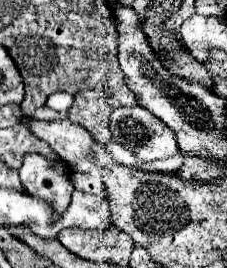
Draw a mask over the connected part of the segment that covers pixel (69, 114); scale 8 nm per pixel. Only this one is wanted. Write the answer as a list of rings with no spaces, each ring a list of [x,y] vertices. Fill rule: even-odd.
[[[78,91],[74,95],[74,103],[68,111],[54,111],[46,105],[42,105],[36,113],[34,119],[70,119],[78,125],[82,125],[84,129],[90,131],[90,135],[94,135],[94,139],[98,139],[98,143],[106,145],[106,141],[112,139],[110,133],[110,105],[106,103],[106,93],[100,91]]]

